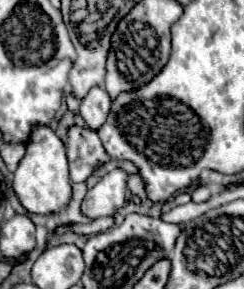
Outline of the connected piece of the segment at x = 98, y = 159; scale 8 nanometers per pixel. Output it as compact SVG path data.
M73 126L67 138L67 158L71 168L71 182L85 182L97 166L111 162L97 132Z

